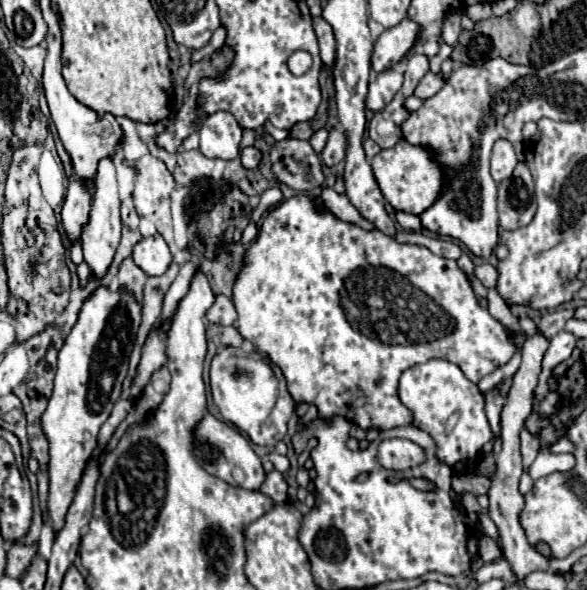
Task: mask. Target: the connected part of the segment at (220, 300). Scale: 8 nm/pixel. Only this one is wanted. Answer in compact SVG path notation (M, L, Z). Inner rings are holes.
M217 295L213 307L207 311L209 323L215 325L233 325L237 321L237 311L233 307L233 301L227 299L225 295Z

